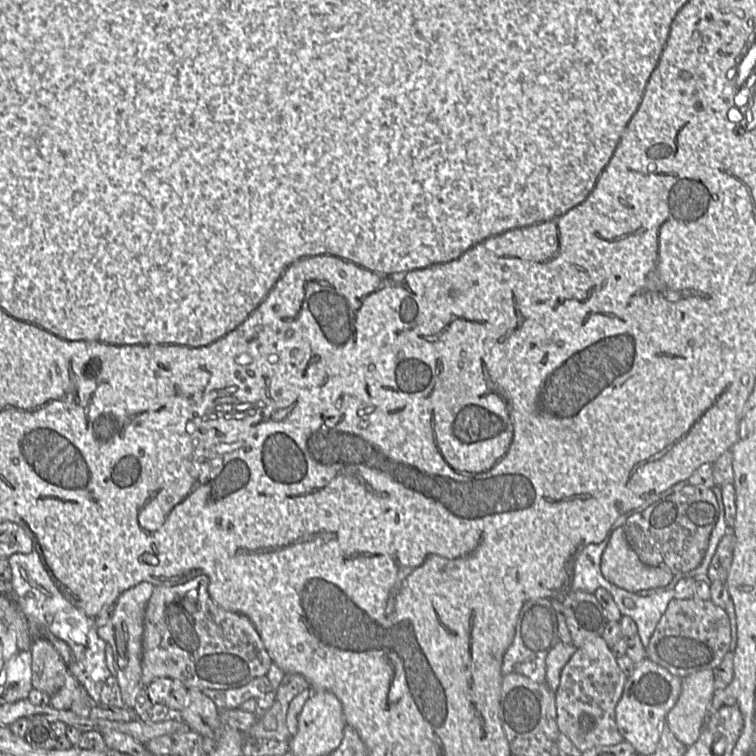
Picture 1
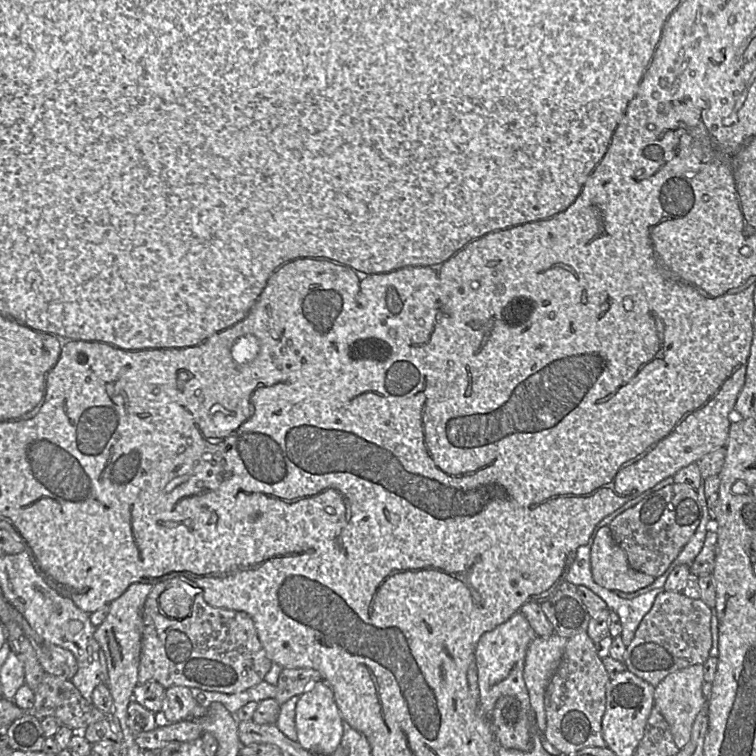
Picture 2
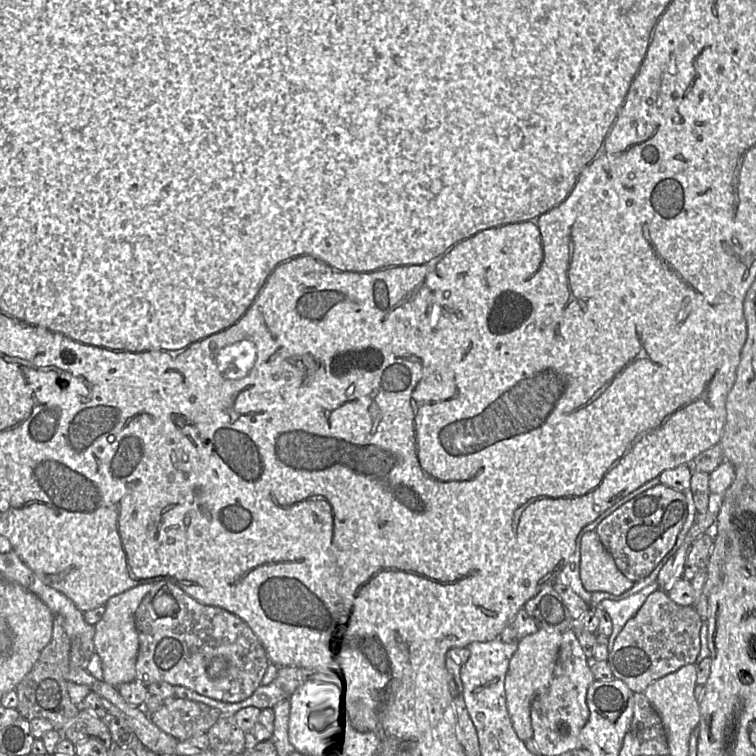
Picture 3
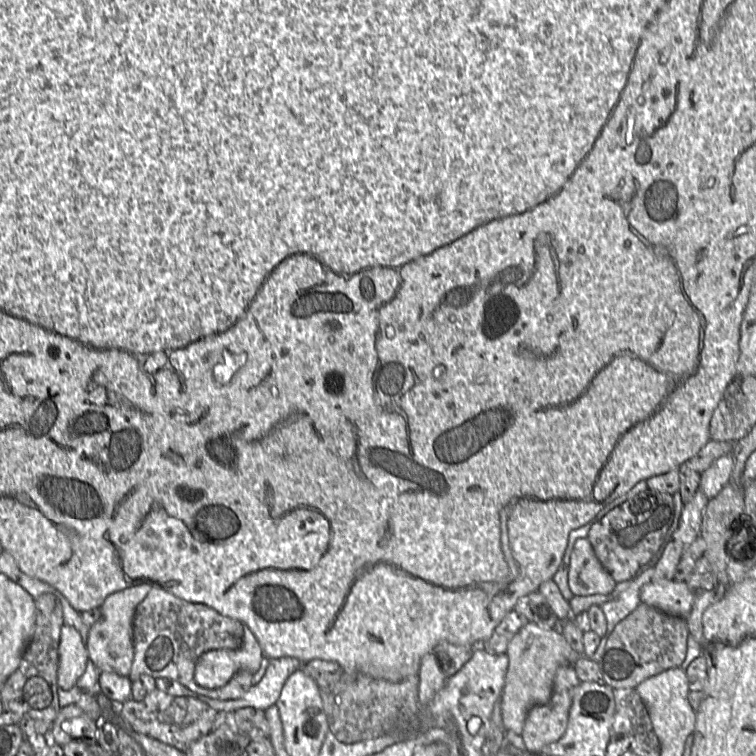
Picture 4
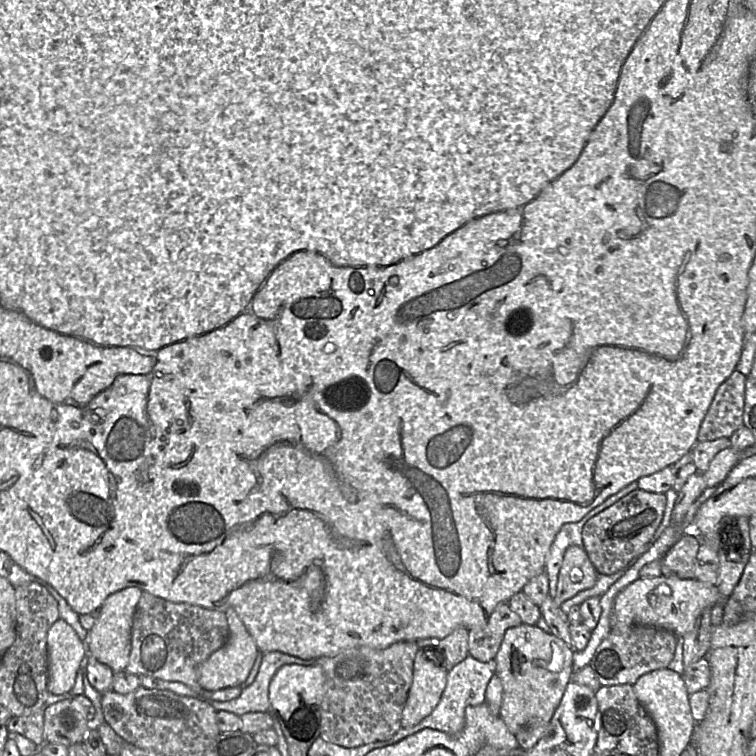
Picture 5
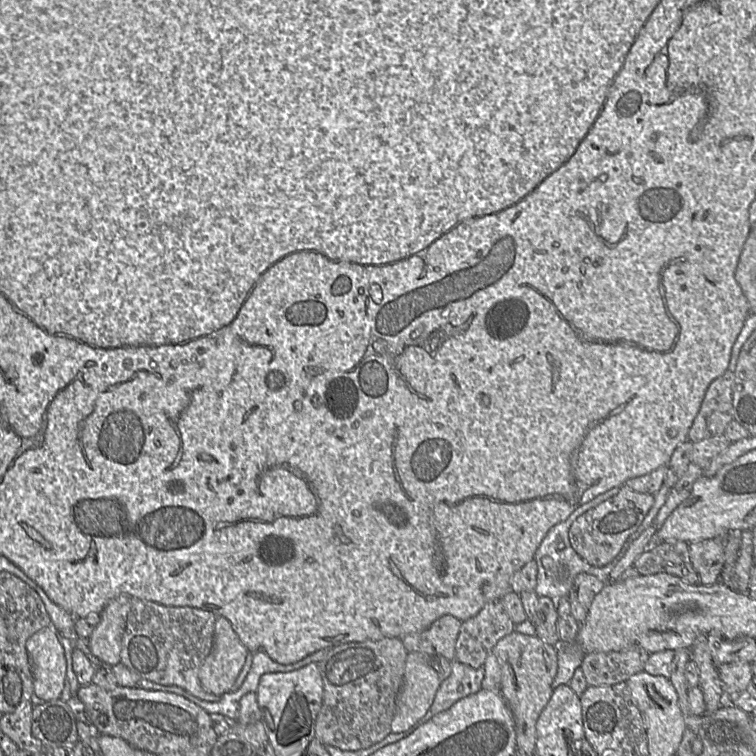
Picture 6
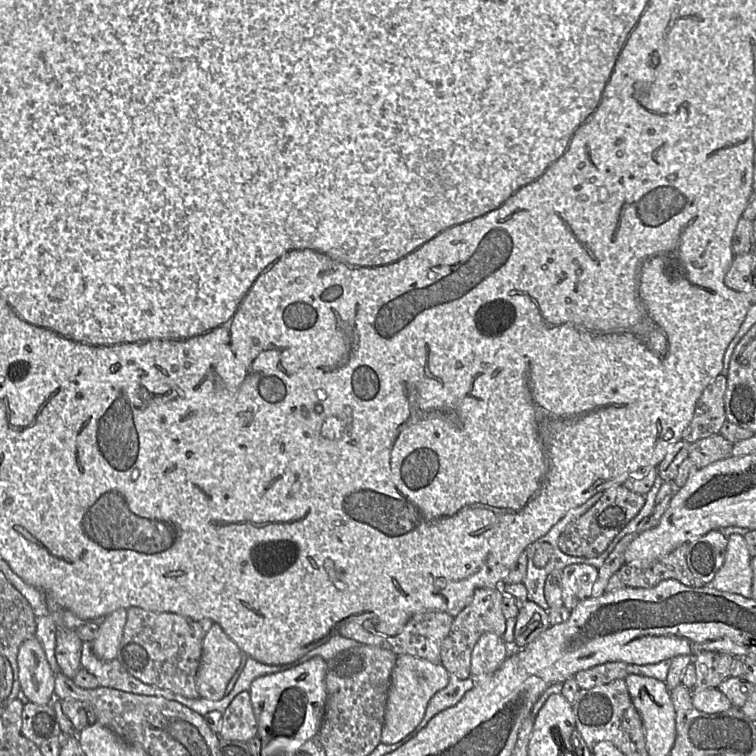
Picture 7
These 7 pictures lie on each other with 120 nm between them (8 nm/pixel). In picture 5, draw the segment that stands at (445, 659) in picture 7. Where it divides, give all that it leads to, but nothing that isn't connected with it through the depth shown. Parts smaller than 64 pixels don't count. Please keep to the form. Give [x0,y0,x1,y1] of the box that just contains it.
[468,603,522,662]

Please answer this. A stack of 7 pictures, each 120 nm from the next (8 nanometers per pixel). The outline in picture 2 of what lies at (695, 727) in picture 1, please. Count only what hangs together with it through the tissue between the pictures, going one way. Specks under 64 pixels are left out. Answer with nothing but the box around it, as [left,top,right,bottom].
[654,664,707,750]

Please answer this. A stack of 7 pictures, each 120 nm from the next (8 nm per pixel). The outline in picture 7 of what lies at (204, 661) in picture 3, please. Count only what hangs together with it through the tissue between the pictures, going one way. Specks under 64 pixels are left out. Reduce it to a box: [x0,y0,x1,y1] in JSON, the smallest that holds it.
[116,607,213,699]

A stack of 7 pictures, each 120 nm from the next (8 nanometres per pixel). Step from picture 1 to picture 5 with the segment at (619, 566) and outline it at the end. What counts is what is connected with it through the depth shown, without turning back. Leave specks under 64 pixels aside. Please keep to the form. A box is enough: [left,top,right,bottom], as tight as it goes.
[554,545,598,606]

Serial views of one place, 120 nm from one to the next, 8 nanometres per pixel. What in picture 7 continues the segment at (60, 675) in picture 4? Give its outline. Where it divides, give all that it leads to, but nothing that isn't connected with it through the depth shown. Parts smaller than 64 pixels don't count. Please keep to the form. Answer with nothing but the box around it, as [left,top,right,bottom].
[17,638,55,705]

